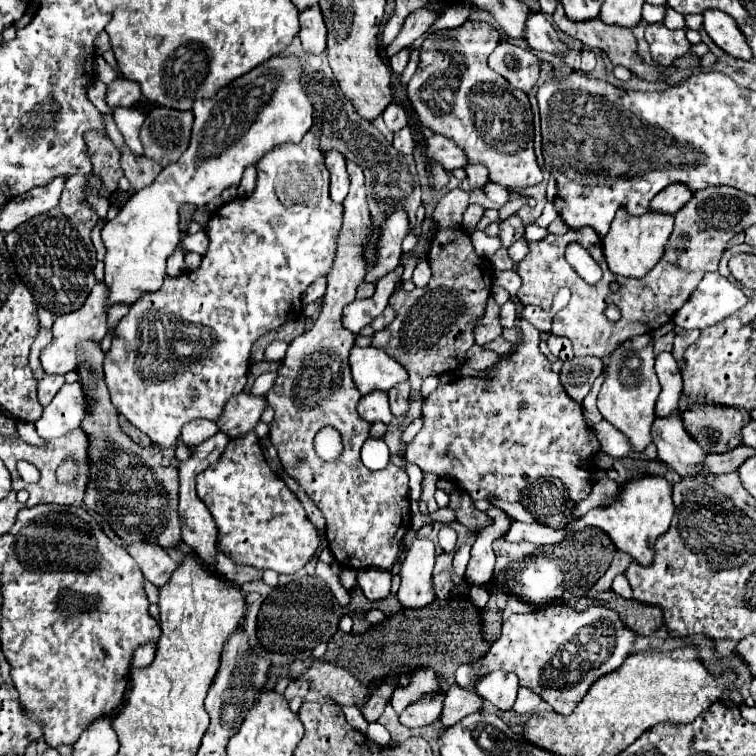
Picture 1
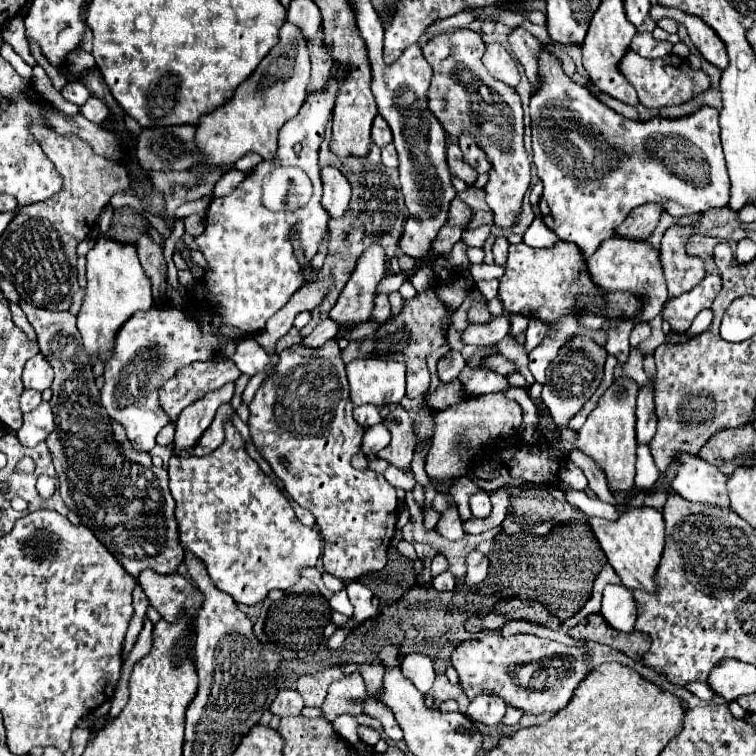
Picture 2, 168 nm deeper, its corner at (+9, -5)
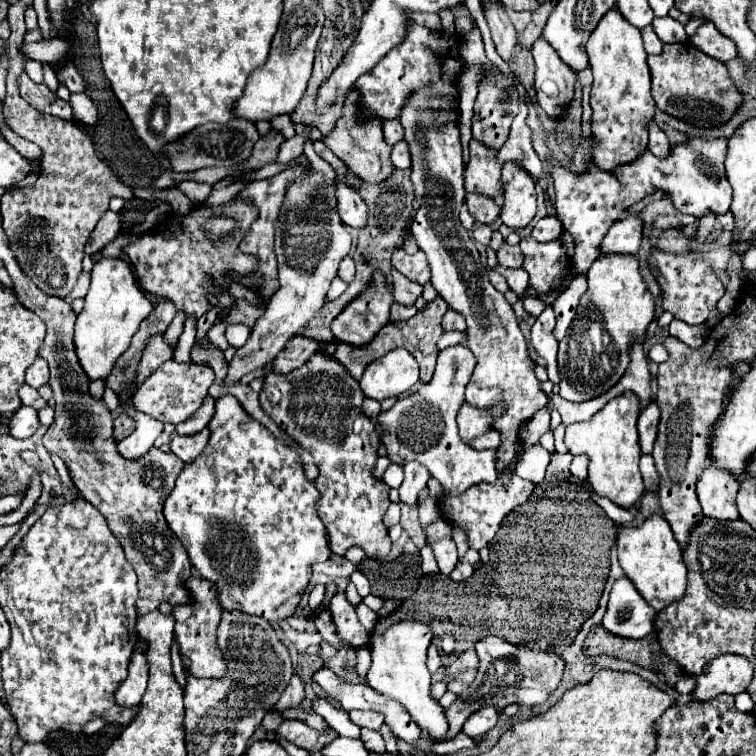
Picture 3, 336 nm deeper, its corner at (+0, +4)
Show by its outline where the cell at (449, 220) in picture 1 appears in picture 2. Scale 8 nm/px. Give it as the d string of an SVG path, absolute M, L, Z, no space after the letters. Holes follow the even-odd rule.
M455 197L453 205L449 207L449 221L447 221L447 225L465 225L465 223L471 221L471 215L473 215L471 209L459 197Z

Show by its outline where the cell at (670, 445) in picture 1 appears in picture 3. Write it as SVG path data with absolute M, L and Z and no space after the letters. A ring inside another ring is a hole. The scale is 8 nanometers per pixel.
M704 468L698 480L698 500L706 518L738 520L736 494L740 482L720 468Z

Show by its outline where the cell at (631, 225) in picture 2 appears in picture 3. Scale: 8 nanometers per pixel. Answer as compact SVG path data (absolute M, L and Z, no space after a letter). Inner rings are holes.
M632 214L616 222L602 240L602 254L636 254L642 240L642 220Z

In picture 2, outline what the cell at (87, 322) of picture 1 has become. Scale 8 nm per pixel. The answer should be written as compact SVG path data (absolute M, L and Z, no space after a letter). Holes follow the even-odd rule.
M39 353L35 357L31 357L25 363L23 369L23 385L27 389L37 389L37 391L45 391L53 381L53 367L45 361L45 357Z

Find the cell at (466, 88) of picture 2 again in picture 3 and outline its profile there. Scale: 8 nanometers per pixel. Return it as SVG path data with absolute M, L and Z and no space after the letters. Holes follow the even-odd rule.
M512 162L504 164L502 180L504 180L504 208L500 214L502 222L512 230L526 228L536 216L534 180L524 168Z

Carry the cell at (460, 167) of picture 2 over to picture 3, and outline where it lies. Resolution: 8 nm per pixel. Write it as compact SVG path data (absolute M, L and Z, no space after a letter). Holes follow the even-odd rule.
M470 140L470 162L464 172L466 192L478 192L490 198L504 194L502 184L502 166L498 160L498 150L478 142Z

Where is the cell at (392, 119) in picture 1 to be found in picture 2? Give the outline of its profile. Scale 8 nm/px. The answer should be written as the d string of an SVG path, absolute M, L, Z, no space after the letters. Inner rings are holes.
M377 115L377 117L375 117L375 121L373 121L371 137L373 137L373 141L375 141L379 147L385 147L387 143L391 143L389 125L387 125L387 121L385 121L381 115Z

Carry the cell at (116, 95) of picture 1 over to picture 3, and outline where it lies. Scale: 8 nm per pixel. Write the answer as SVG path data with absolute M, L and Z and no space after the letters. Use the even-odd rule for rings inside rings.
M72 94L70 98L70 106L74 112L74 118L86 126L94 126L98 120L98 112L94 102L86 96L86 94Z

